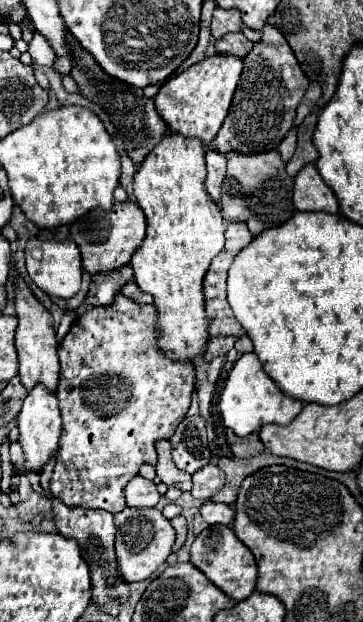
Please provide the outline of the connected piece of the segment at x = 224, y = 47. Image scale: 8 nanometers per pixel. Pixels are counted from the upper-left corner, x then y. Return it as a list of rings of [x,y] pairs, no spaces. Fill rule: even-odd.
[[[229,33],[221,41],[217,41],[217,51],[223,55],[235,55],[243,59],[251,49],[253,49],[253,43],[243,33]]]

